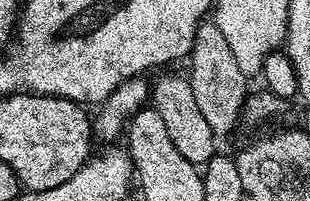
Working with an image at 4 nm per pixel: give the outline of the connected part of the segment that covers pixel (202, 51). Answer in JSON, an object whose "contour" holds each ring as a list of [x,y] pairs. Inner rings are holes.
{"contour":[[[212,21],[201,23],[200,28],[196,31],[196,40],[190,52],[190,60],[192,59],[192,79],[190,78],[190,101],[202,113],[202,117],[206,117],[206,122],[210,124],[210,129],[217,137],[228,135],[236,127],[236,122],[241,122],[242,112],[244,110],[244,101],[250,94],[249,80],[234,61],[234,56],[230,53],[226,40],[222,37],[222,32]]]}

